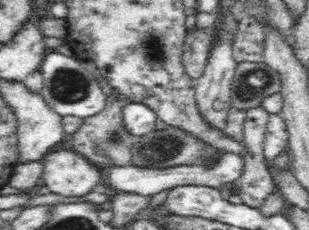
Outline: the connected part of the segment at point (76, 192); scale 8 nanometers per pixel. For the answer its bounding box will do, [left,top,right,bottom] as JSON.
[39,148,102,197]

